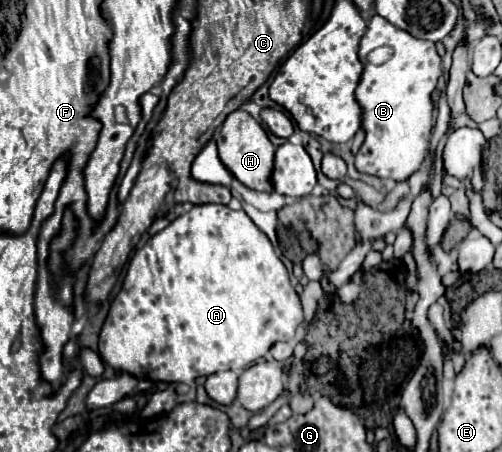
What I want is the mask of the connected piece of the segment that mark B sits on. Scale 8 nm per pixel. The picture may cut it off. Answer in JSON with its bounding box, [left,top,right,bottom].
[355,16,441,180]

